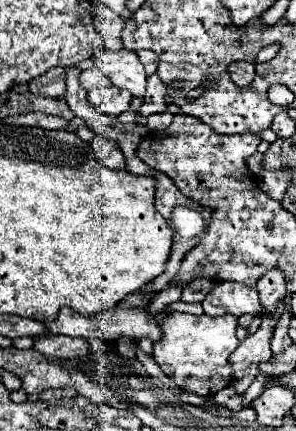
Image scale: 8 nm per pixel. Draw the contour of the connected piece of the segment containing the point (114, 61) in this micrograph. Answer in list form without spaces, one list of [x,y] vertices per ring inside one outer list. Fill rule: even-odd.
[[[98,50],[92,54],[94,66],[100,68],[116,88],[128,90],[132,96],[142,98],[146,92],[146,72],[136,52],[130,50]]]

